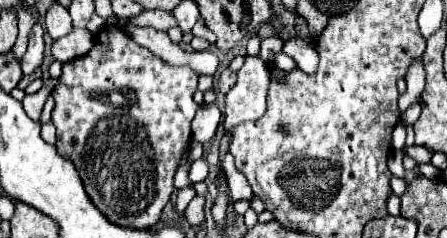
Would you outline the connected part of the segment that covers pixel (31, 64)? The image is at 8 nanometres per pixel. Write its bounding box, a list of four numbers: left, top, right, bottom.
[21,23,43,75]

